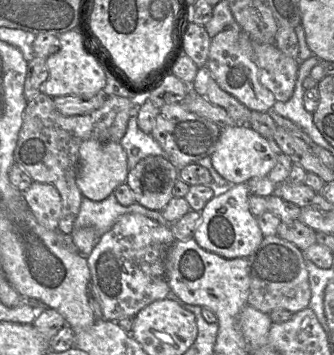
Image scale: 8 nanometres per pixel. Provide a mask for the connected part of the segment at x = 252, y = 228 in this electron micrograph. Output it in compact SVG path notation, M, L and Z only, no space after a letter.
M248 183L235 184L227 192L214 196L200 212L200 223L193 238L204 249L227 259L248 258L261 244L264 236L256 217L249 210Z

